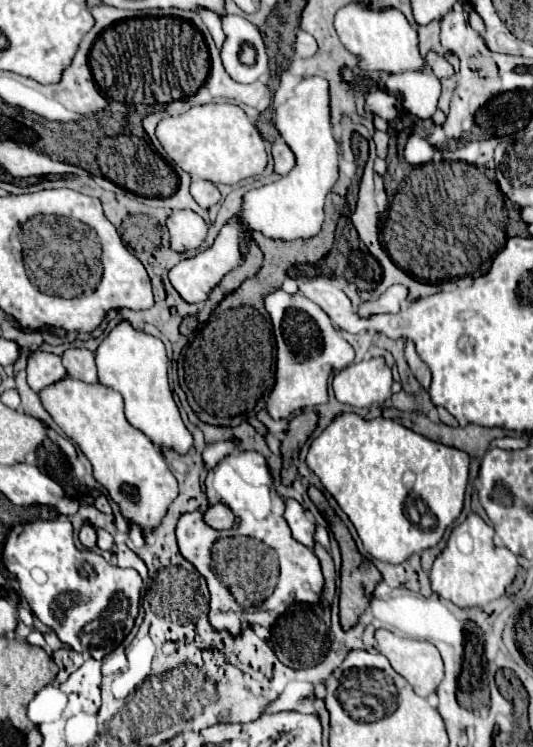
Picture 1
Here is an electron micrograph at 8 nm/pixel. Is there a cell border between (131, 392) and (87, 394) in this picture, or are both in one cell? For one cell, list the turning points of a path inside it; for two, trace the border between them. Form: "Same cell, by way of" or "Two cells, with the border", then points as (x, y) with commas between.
Two cells, with the border (98, 382), (111, 389), (115, 389), (115, 391), (121, 394), (127, 421), (135, 429), (142, 431), (153, 443)

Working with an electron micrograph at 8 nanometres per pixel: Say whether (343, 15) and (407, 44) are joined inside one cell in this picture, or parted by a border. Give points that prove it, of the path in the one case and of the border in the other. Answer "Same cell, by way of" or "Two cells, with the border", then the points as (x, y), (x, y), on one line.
Same cell, by way of (373, 35)

